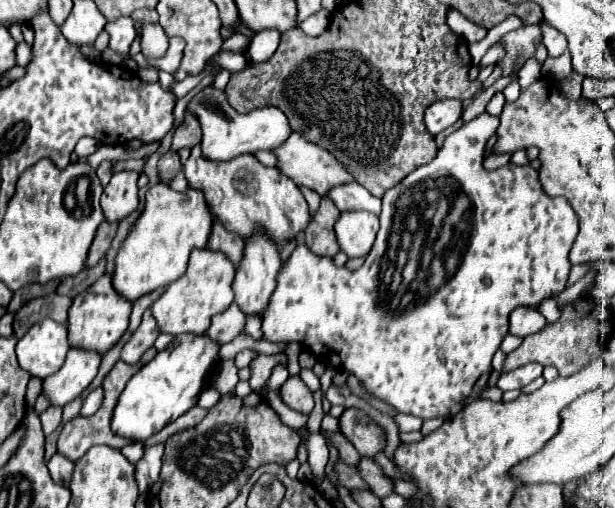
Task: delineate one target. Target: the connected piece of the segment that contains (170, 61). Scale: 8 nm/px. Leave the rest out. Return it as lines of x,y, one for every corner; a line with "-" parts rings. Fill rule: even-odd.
172,38
166,56
162,56
160,60
150,60
150,64
156,66
158,70
166,70
166,72
174,74
178,70
178,66
180,66
180,60
182,60
182,52
180,54
176,52
176,38

